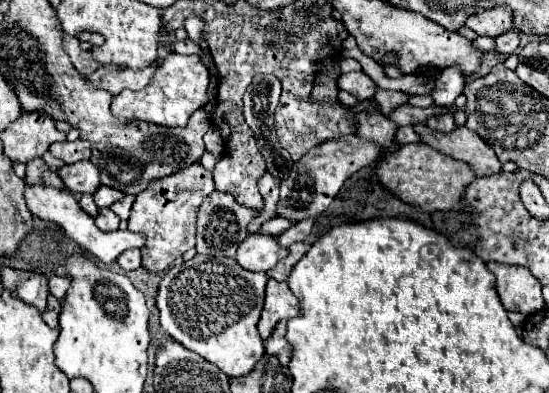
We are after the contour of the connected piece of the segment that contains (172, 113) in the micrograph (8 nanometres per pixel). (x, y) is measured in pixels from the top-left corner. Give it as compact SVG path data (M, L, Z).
M170 53L162 65L156 69L154 77L146 85L146 89L138 93L120 93L114 97L110 111L122 121L146 121L162 127L186 127L190 115L208 103L208 69L202 65L200 55L178 55Z

